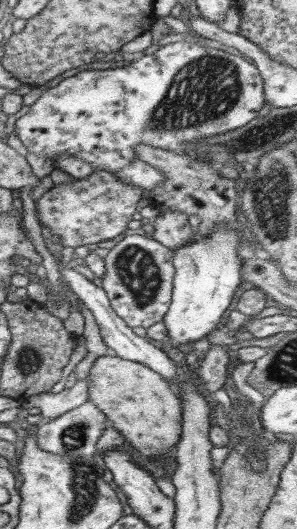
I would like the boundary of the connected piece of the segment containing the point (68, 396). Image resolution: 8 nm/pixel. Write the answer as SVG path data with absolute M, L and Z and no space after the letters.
M85 378L59 393L44 392L32 395L22 400L22 407L26 409L38 407L42 416L54 419L76 408L76 406L86 403L86 401L88 401L88 382Z

